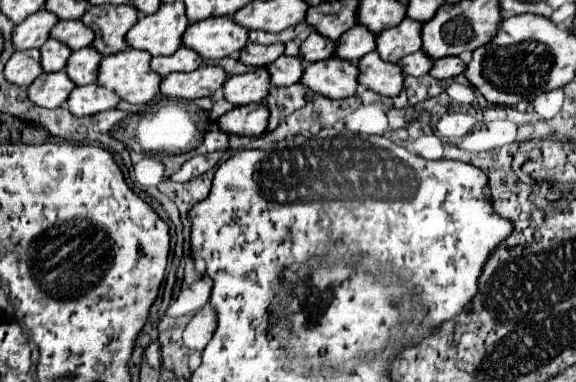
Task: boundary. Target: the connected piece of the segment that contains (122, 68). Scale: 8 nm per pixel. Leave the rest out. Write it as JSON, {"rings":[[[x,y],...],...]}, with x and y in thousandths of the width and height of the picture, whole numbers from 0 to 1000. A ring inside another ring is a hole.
{"rings":[[[238,128],[186,144],[175,160],[168,217],[203,238],[224,270],[259,270],[276,249],[280,223],[280,196],[259,175],[259,154],[255,134]]]}

